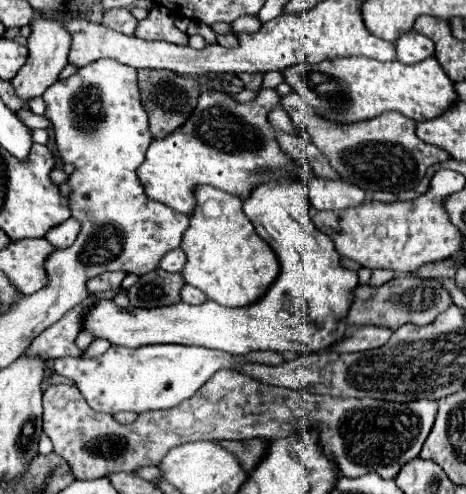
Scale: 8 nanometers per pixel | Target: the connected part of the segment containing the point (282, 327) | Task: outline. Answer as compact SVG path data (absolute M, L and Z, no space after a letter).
M270 180L260 184L248 198L244 198L244 212L280 260L280 276L256 304L228 308L208 300L208 304L200 306L178 302L150 310L124 310L112 300L102 300L88 310L84 330L92 332L96 338L110 340L114 346L126 348L146 344L184 344L242 356L254 350L312 354L332 348L332 344L346 336L348 326L342 320L352 306L358 272L346 270L340 264L340 254L332 240L314 226L310 218L307 183L302 180Z

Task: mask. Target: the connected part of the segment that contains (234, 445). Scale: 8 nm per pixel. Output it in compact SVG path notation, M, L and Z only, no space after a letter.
M254 438L254 440L232 440L232 442L218 442L220 446L224 446L226 450L230 450L232 454L236 454L236 458L242 462L242 468L250 474L258 462L264 458L264 444L266 448L270 446L268 440L260 440L260 438Z

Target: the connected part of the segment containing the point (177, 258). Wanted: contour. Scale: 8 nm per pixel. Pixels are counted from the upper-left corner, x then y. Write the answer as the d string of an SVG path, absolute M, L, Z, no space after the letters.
M174 248L172 252L164 254L164 258L160 260L158 268L166 270L166 272L180 272L184 268L184 262L186 262L186 256L184 256L182 248Z

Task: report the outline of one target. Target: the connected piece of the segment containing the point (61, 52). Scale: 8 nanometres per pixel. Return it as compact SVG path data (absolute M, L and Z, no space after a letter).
M36 14L36 18L32 20L32 34L28 38L28 52L30 52L28 62L12 80L16 96L22 102L30 102L32 98L40 98L48 90L48 86L56 84L62 68L68 64L68 50L70 50L70 36L66 28L56 20L48 20Z

